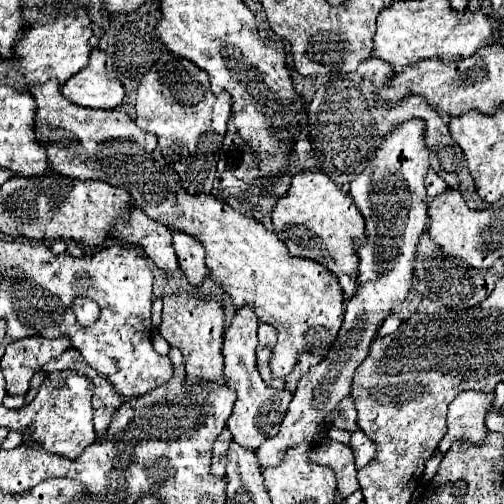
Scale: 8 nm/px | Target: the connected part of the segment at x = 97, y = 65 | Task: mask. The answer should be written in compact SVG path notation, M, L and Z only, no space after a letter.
M92 50L88 66L74 74L60 92L84 108L112 110L124 98L124 88L114 74L112 60L102 50Z

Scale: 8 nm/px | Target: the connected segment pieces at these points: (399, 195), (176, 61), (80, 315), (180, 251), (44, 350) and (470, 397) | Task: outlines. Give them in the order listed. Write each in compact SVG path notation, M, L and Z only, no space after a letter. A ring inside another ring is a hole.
M408 120L382 140L382 146L368 162L368 168L362 174L354 176L350 184L350 198L364 216L368 234L368 240L364 244L356 244L356 252L360 258L356 292L348 300L344 324L330 352L298 382L280 432L274 438L264 440L262 446L256 450L256 462L260 470L280 464L286 450L290 450L292 446L318 440L322 432L326 432L326 418L334 408L338 408L340 400L350 394L352 376L368 356L378 328L394 310L394 306L406 300L412 286L418 242L428 224L428 196L424 186L426 174L428 148L424 148L424 122Z
M164 54L158 64L142 78L136 90L136 124L154 134L164 160L178 172L179 184L189 194L210 194L216 176L216 162L226 134L226 122L232 112L228 92L214 96L208 74L190 60ZM194 98L194 100L190 100Z
M80 298L73 303L72 311L82 326L92 326L98 320L98 306L88 298Z
M174 232L172 236L174 236L174 248L176 248L180 270L188 278L190 286L200 288L204 278L208 276L208 270L204 264L204 248L194 236L188 236L184 232Z
M30 336L8 344L1 358L1 368L5 379L5 389L12 396L24 396L28 392L30 378L52 358L58 358L70 348L70 340L62 338L38 338Z
M462 392L458 394L448 408L448 432L440 440L438 450L448 452L450 446L458 440L466 440L470 444L480 444L486 438L486 414L492 412L494 392Z

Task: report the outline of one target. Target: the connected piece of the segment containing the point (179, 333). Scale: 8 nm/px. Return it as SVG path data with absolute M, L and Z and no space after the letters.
M178 292L176 296L164 296L164 310L162 310L162 324L160 330L162 338L184 354L186 362L186 384L188 388L194 384L208 384L216 382L222 384L222 334L224 334L224 312L218 300L202 298L198 294L184 294Z

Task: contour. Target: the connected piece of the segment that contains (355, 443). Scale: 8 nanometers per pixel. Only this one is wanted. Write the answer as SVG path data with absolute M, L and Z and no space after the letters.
M360 430L352 432L350 448L352 448L354 456L356 456L356 468L358 468L358 470L360 470L362 466L366 466L366 464L372 460L372 456L376 454L374 444L372 444L372 442L368 440L368 436L364 436L364 432L360 432Z

